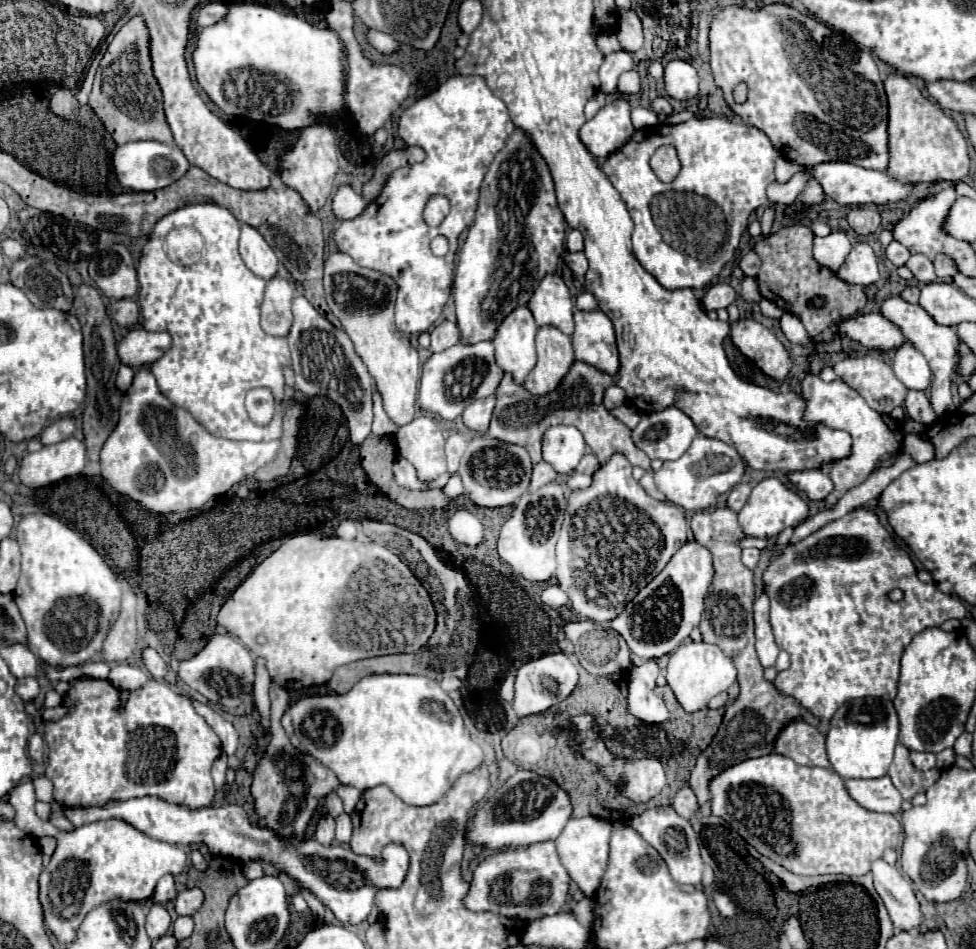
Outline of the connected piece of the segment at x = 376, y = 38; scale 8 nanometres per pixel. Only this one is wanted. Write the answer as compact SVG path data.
M367 29L367 43L381 53L393 53L399 47L399 43L393 37L389 37L387 33L381 33L377 29Z

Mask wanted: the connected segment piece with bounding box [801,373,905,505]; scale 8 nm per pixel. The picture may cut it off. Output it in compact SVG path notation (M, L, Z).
M807 373L805 379L801 381L801 397L807 405L803 413L803 421L821 423L831 429L843 429L853 437L851 453L847 457L821 465L821 473L825 473L833 481L833 491L823 499L827 505L835 505L849 489L861 485L871 475L875 465L901 453L903 437L905 437L901 431L901 423L889 415L881 415L875 409L871 409L865 403L865 399L855 389L845 385L841 379L825 383L817 375Z

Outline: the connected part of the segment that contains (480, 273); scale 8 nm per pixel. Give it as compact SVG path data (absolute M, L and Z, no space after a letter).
M515 127L485 173L475 221L459 251L453 299L461 339L493 339L503 317L517 305L527 305L541 277L557 269L563 239L565 219L557 205L549 167L531 137Z

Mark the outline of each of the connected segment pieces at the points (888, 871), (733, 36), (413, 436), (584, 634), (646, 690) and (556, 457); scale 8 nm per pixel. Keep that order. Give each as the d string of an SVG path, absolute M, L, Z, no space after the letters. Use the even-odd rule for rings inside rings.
M877 859L871 865L871 873L873 873L875 889L885 903L895 929L913 931L921 927L923 913L913 893L911 881L897 867L885 863L883 859Z
M771 3L771 5L763 5L759 9L747 9L743 5L729 5L723 11L719 11L713 17L713 23L711 23L711 29L709 29L709 51L711 51L709 65L711 65L711 71L713 71L715 83L723 91L725 101L731 107L731 111L735 115L739 115L745 125L753 125L753 127L761 129L769 137L769 141L773 143L773 147L785 159L791 159L793 163L797 163L797 165L801 165L805 169L815 167L815 165L825 163L825 161L849 161L849 163L861 165L865 169L877 169L877 171L885 169L887 159L889 159L889 155L887 155L887 133L885 133L885 129L887 129L887 99L885 99L885 91L883 91L883 81L879 77L879 69L877 69L877 65L875 65L869 49L867 51L861 49L847 35L843 35L843 33L839 33L839 31L823 25L815 17L803 15L803 13L799 13L797 9L793 9L793 7L785 5L785 3ZM739 83L745 83L747 89L749 89L747 103L743 103L743 105L737 105L733 101L733 97L731 97L733 87L739 85Z
M415 417L409 425L399 427L395 441L401 457L415 467L421 481L435 481L447 471L443 457L445 439L431 417Z
M567 623L563 631L567 639L575 645L575 655L579 663L591 675L613 675L625 671L631 663L625 639L613 629L603 629L601 623Z
M647 661L641 667L633 667L629 677L629 695L627 695L629 713L645 723L663 723L667 719L665 703L655 693L657 675L659 675L657 663Z
M571 425L549 427L543 437L543 459L553 465L557 473L573 473L585 455L585 441L579 429Z

